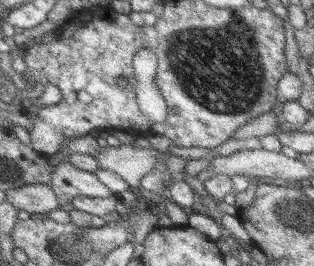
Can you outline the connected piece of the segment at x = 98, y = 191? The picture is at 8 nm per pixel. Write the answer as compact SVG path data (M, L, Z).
M64 155L50 172L49 186L60 203L70 202L78 196L105 198L112 195L93 173L76 169Z

